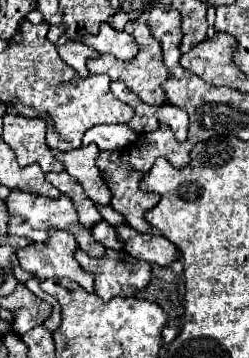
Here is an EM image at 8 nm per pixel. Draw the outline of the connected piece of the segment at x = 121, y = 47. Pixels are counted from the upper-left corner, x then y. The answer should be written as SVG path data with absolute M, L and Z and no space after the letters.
M106 23L100 25L98 35L86 35L82 43L98 53L110 53L120 61L132 61L138 55L138 43L134 37L128 31L116 31Z

